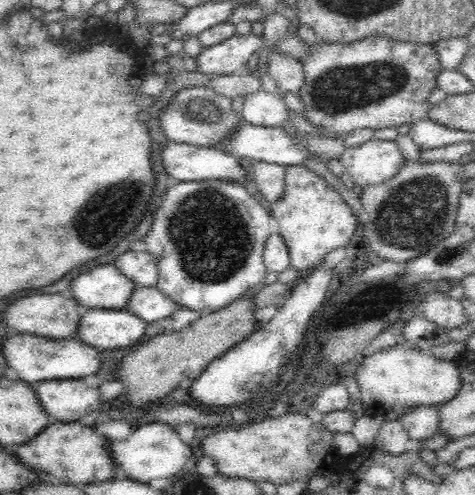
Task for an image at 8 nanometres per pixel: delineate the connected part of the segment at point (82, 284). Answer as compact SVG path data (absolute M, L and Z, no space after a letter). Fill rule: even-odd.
M114 263L98 265L78 274L68 290L78 306L109 309L126 309L130 294L137 288L126 276L123 276Z

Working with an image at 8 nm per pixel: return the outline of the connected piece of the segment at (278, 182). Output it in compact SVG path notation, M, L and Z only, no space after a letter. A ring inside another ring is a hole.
M252 162L256 185L262 195L262 200L267 204L276 202L282 198L282 190L285 186L284 166L268 162Z

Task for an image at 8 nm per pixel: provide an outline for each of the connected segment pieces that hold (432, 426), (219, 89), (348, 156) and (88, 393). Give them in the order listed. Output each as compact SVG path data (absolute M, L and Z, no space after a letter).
M410 406L396 420L408 433L412 444L430 438L438 429L438 409L433 406Z
M238 72L212 76L211 81L206 82L206 87L229 99L241 96L244 98L260 91L260 80L247 72Z
M372 137L364 144L360 144L360 146L354 146L354 148L347 147L340 161L344 166L344 172L348 172L354 179L353 183L364 188L392 179L392 176L395 176L402 169L405 157L398 149L395 141L380 140Z
M78 379L42 380L34 384L34 391L51 422L78 421L93 409L102 408L98 405L100 389L88 389Z

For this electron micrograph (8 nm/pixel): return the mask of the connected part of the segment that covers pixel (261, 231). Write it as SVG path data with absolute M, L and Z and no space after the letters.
M213 179L174 184L176 186L164 191L162 204L154 212L154 224L150 226L150 232L139 238L146 244L146 253L156 257L158 281L154 288L181 307L186 306L201 314L220 310L240 299L241 294L259 284L267 273L262 254L271 235L268 209L248 193L243 183Z

